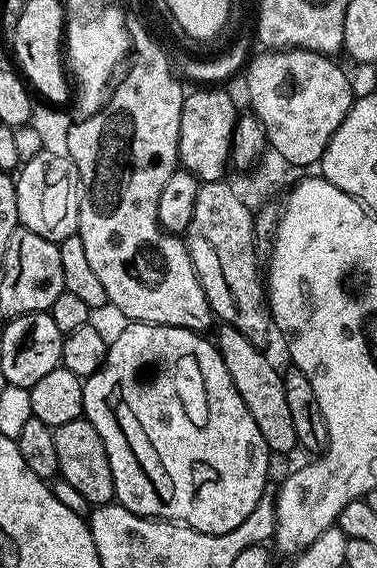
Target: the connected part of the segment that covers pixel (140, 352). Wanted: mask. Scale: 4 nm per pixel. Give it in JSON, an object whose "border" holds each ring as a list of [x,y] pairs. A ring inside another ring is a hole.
{"border":[[[130,322],[108,344],[105,352],[105,364],[100,371],[89,376],[83,383],[83,415],[91,425],[95,425],[95,433],[103,441],[103,449],[107,449],[107,461],[111,465],[113,478],[113,494],[116,502],[136,515],[147,515],[150,519],[167,519],[183,521],[185,526],[193,527],[203,533],[231,533],[235,525],[240,525],[255,509],[255,505],[266,494],[265,482],[269,479],[269,446],[263,441],[263,433],[259,433],[259,425],[255,425],[255,417],[247,413],[247,405],[243,405],[243,397],[239,397],[239,389],[235,389],[235,381],[231,381],[231,373],[227,373],[227,365],[223,365],[221,352],[212,342],[205,340],[204,334],[188,331],[182,327],[168,327],[158,323]]]}

